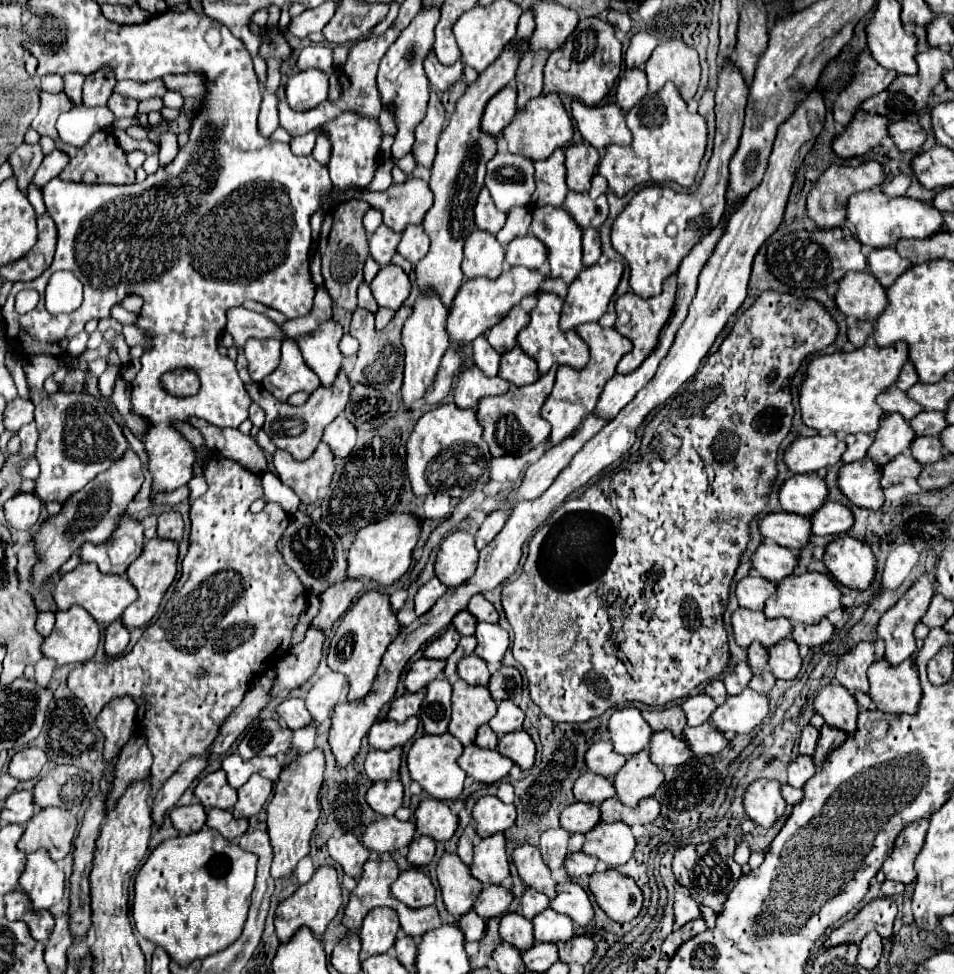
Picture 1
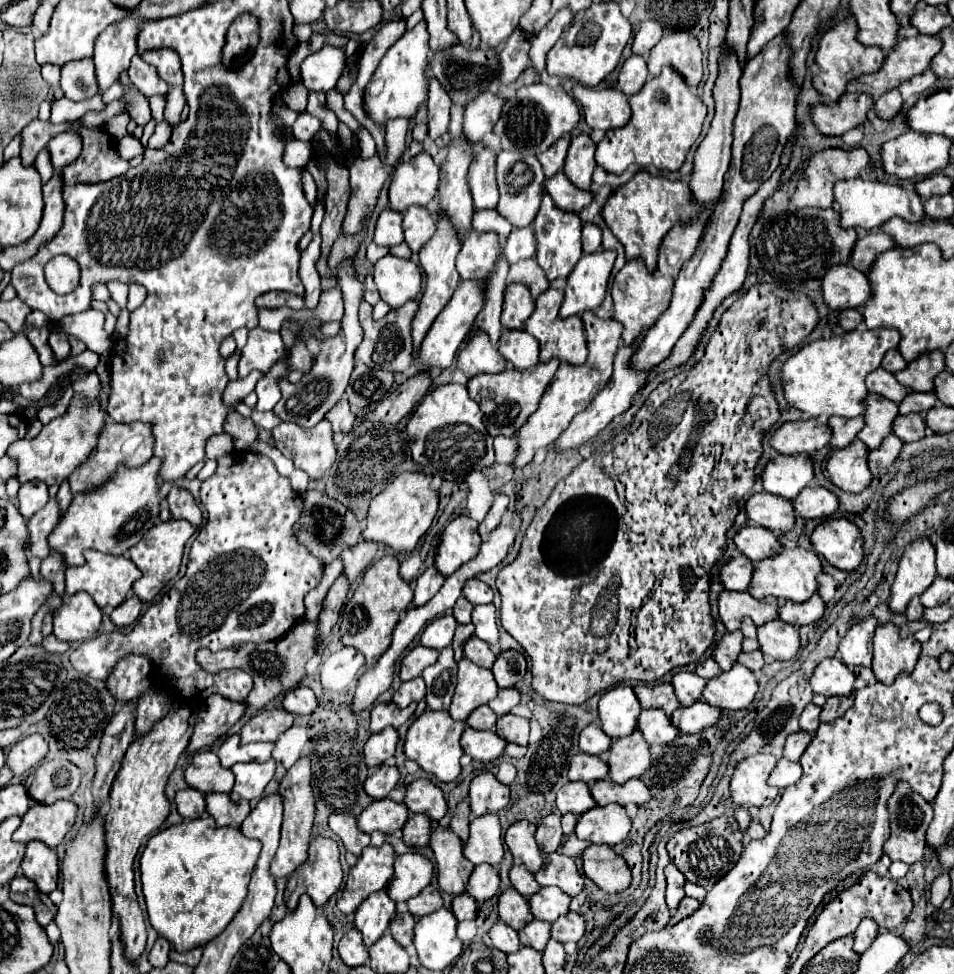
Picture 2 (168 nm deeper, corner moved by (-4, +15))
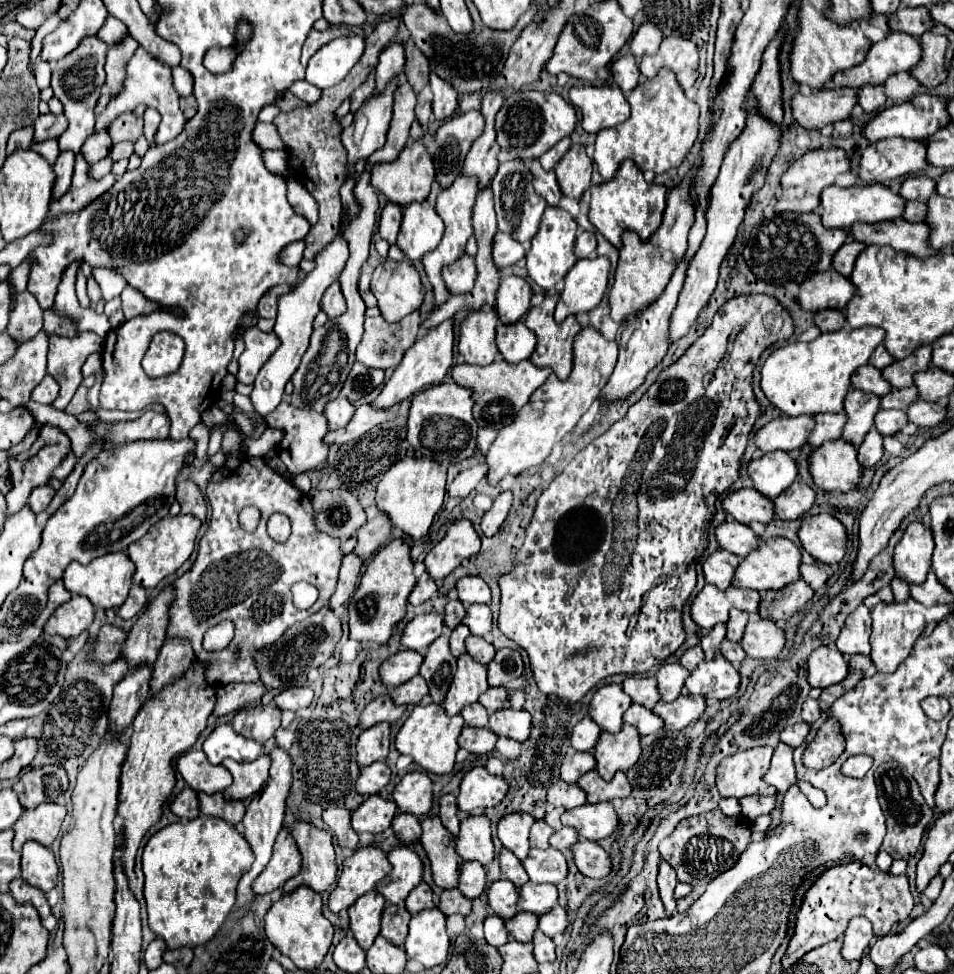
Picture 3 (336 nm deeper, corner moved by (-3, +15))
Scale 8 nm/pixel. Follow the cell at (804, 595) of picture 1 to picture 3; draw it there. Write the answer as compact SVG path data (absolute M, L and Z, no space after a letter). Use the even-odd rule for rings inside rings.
M777 537L769 543L763 543L759 549L749 553L739 561L739 567L733 577L733 585L739 589L755 589L755 591L777 591L801 579L801 551L795 543L785 537Z

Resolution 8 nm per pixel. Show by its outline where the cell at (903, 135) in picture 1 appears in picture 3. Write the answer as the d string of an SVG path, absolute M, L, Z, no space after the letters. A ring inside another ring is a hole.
M863 85L859 89L859 105L865 109L865 113L877 113L885 105L887 95L883 85Z

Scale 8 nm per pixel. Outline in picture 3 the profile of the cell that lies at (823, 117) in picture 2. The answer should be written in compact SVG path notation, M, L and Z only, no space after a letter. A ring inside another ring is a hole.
M823 89L813 95L795 95L793 97L793 117L805 129L823 129L851 117L853 107L857 105L857 91L843 89Z

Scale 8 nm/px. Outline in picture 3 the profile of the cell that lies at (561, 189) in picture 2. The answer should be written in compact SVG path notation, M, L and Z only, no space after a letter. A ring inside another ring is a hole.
M531 161L531 173L535 175L535 191L553 207L559 205L563 193L559 189L559 183L557 183L557 177L555 177L555 171L545 171L539 161Z

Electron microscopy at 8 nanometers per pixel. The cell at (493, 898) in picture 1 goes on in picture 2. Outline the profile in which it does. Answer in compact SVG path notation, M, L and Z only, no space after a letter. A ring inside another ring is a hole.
M476 865L470 875L470 881L466 885L466 893L482 903L482 901L498 895L498 891L500 891L498 887L500 887L498 871L490 865Z

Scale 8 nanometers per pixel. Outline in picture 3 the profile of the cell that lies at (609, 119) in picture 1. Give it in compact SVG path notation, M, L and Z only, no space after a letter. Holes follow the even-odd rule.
M573 87L571 103L581 111L581 125L587 133L599 133L605 125L619 125L629 119L629 103L619 87Z

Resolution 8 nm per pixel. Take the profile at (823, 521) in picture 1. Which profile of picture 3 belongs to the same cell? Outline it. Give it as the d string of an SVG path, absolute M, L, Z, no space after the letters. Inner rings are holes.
M795 481L795 485L791 485L787 493L781 493L779 497L775 497L773 503L775 503L777 519L791 521L809 513L809 509L815 503L815 491L803 481Z

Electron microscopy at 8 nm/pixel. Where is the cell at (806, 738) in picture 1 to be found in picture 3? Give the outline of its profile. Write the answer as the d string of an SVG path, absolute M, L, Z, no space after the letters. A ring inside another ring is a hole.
M807 699L805 703L803 703L803 713L801 713L801 717L803 717L803 721L805 723L815 723L819 717L821 717L821 709L819 709L819 705L817 705L817 701L815 699Z

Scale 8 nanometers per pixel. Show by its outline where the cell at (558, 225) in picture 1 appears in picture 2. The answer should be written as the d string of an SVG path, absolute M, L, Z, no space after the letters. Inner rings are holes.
M548 195L542 197L540 213L536 215L534 221L534 231L536 231L536 261L542 267L544 275L548 281L568 277L578 259L582 257L582 243L580 243L580 231L582 231L582 221L578 213L568 213L562 209L556 209Z

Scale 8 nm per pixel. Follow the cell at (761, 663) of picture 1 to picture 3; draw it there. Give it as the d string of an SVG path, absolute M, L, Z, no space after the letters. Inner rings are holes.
M739 609L729 611L729 621L727 621L727 639L739 643L743 639L743 629L747 627L749 615Z

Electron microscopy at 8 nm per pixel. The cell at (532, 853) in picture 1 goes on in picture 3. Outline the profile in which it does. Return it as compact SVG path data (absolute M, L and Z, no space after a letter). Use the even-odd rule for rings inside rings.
M511 813L503 817L497 825L497 835L503 847L513 851L521 861L527 859L529 853L529 829L535 823L535 819L527 813Z

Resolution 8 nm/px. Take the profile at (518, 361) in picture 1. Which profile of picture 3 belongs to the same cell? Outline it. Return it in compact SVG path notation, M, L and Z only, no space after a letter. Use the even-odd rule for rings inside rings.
M521 321L497 327L497 347L507 363L519 363L529 359L535 351L535 343L535 335Z

